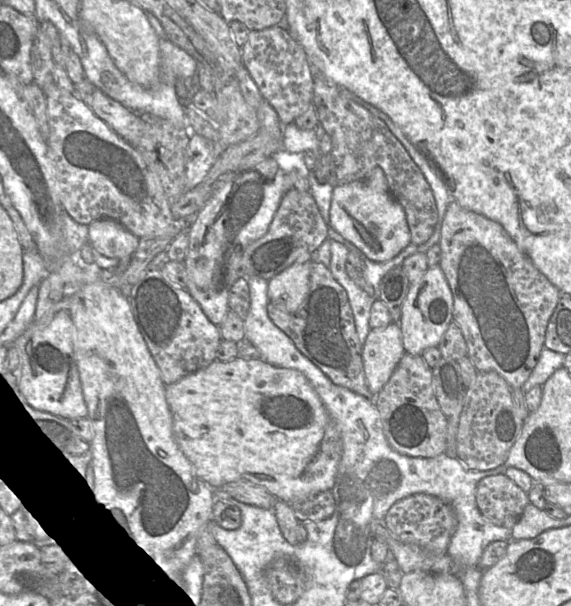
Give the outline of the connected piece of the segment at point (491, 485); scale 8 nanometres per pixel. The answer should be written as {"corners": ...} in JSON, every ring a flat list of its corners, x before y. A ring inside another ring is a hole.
{"corners":[[496,474,479,481,476,503,480,513,489,523,512,529,530,501,528,493,507,476]]}

